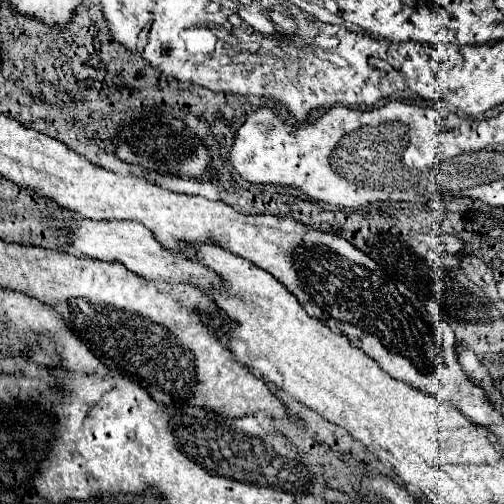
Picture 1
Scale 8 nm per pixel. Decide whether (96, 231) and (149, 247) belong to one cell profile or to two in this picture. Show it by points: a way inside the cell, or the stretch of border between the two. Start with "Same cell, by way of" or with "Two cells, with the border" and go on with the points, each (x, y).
Same cell, by way of (95, 232)

